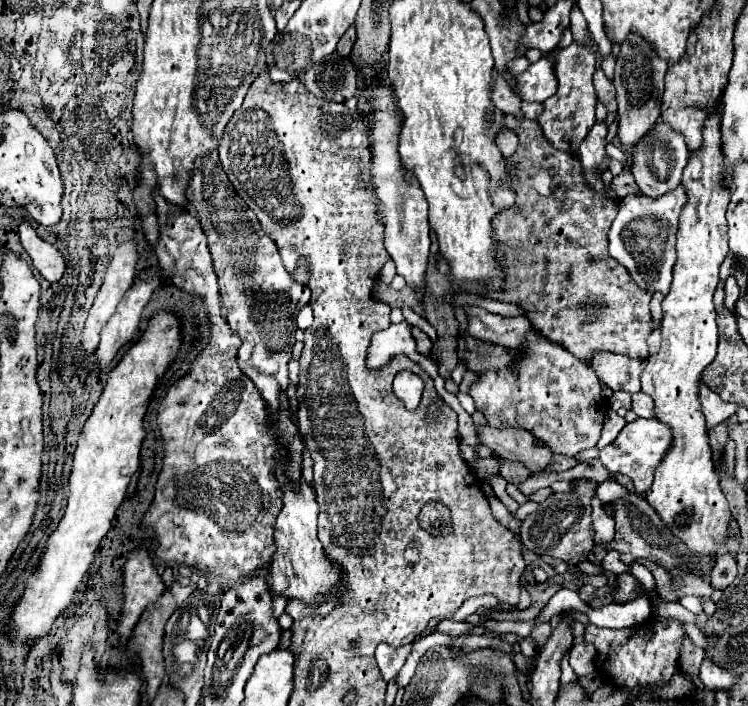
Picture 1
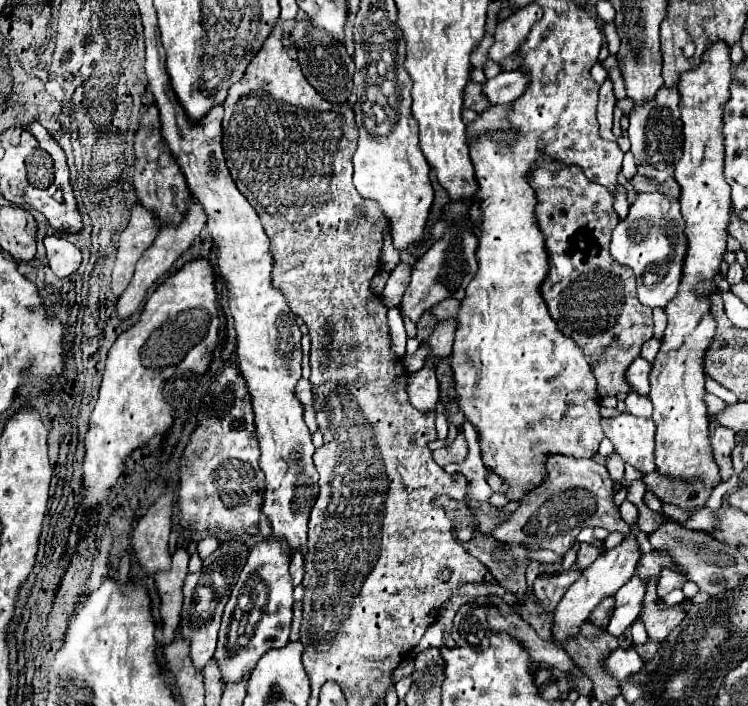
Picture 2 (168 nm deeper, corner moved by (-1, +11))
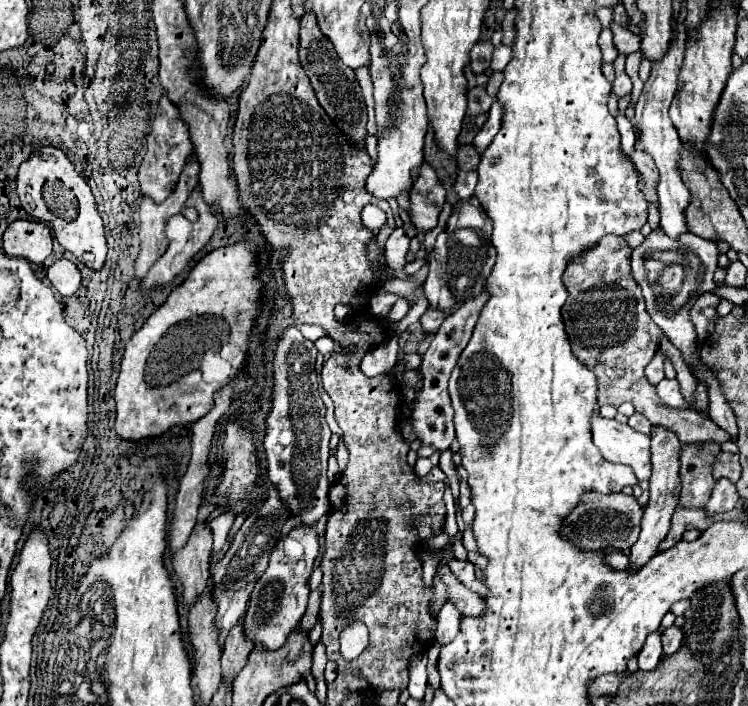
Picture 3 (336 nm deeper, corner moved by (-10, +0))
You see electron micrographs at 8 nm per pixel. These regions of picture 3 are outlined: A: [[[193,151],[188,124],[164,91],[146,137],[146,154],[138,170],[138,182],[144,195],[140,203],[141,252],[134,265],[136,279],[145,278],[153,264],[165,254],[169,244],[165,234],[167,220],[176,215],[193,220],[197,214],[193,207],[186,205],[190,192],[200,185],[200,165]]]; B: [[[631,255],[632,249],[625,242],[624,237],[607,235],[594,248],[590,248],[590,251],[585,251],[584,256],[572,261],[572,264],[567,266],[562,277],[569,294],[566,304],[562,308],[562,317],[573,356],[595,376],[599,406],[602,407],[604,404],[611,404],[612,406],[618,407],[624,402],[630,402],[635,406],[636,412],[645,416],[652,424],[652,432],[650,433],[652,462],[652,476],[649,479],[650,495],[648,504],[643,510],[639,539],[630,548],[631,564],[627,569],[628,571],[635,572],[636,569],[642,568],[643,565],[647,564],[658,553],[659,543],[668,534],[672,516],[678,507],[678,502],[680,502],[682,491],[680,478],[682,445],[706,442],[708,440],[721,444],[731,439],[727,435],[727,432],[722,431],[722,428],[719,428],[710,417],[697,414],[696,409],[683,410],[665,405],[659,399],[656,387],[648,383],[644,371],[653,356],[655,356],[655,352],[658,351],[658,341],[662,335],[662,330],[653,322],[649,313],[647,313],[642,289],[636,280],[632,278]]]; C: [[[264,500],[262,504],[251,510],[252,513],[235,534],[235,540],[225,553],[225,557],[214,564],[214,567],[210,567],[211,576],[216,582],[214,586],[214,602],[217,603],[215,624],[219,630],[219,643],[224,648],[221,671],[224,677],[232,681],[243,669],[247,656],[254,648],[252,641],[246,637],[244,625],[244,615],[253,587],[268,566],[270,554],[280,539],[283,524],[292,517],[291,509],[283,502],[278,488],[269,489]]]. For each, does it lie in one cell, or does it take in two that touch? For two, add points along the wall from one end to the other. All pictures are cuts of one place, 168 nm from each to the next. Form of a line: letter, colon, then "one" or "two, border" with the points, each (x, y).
A: two, border (193, 152), (186, 159), (176, 184), (163, 200), (156, 202), (150, 196), (144, 195)
B: two, border (652, 425), (659, 424), (668, 427), (677, 436), (681, 445)
C: two, border (243, 617), (232, 626), (223, 644)

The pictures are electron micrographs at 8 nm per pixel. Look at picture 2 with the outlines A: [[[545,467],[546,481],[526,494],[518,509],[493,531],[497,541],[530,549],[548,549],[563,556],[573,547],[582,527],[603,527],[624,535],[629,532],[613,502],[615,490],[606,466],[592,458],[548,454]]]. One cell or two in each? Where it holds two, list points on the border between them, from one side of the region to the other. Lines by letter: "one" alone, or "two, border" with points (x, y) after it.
A: one

